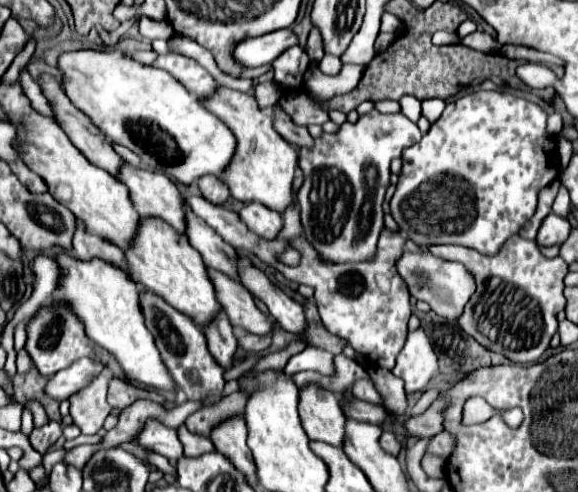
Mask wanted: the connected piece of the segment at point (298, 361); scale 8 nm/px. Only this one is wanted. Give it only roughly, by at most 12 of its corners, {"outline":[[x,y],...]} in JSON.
{"outline":[[306,347],[288,359],[284,373],[332,371],[332,355]]}

